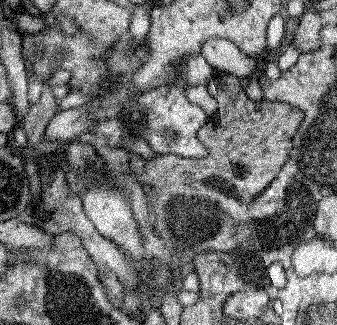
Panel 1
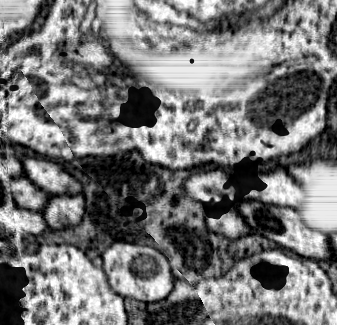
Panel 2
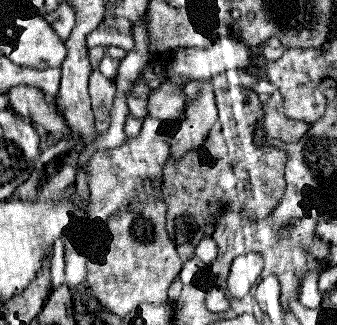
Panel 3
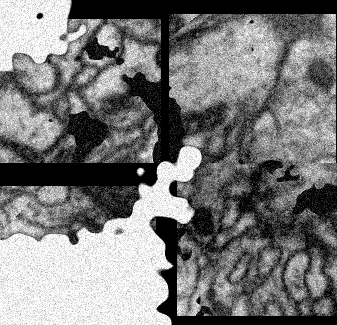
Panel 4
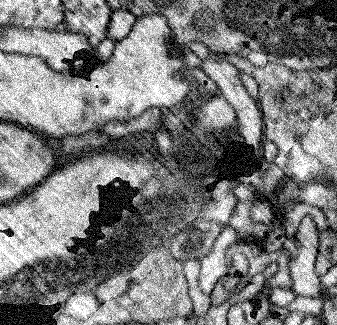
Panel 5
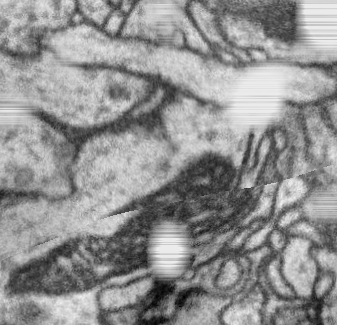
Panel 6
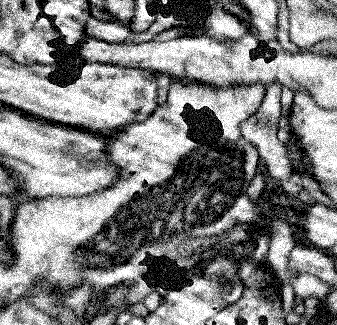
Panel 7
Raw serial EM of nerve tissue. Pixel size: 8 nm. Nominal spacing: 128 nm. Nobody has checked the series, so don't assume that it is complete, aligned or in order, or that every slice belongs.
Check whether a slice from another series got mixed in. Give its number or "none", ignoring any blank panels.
2

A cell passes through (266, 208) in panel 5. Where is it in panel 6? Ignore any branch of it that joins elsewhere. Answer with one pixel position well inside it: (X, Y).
(236, 243)

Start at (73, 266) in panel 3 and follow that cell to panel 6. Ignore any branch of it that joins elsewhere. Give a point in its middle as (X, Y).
(115, 299)

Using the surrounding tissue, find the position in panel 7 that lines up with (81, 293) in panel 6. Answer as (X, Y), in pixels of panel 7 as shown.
(73, 299)

